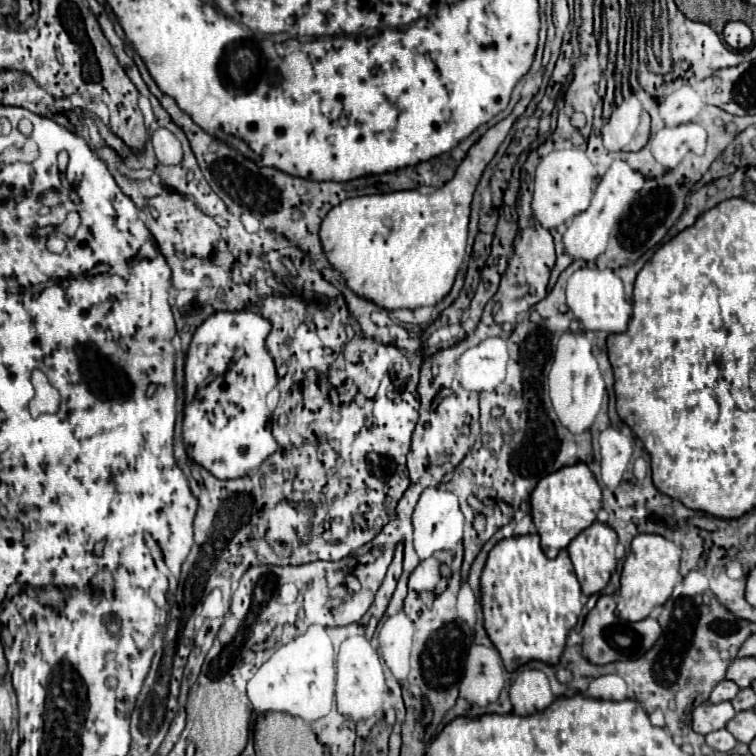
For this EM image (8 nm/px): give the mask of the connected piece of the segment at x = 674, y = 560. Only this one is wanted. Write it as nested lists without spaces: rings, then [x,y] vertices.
[[[640,533],[632,541],[632,549],[622,565],[622,587],[616,597],[616,617],[624,621],[642,621],[656,605],[662,605],[672,595],[676,581],[680,579],[680,547],[662,535]]]

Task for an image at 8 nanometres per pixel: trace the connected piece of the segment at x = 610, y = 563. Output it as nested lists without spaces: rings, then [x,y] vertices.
[[[598,521],[578,533],[574,541],[570,541],[568,555],[572,559],[584,595],[600,593],[608,585],[610,575],[616,569],[616,543],[618,537],[614,529]]]

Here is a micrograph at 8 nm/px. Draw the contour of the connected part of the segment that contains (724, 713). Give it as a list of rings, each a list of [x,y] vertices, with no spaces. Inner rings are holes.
[[[730,701],[724,703],[702,703],[692,711],[692,729],[700,735],[712,733],[722,729],[732,717],[734,717],[734,707]]]

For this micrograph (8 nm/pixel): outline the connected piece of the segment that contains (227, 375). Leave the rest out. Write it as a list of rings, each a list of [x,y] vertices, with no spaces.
[[[240,309],[240,311],[218,311],[212,313],[204,323],[198,325],[198,329],[192,335],[188,353],[186,353],[186,409],[184,409],[184,445],[186,445],[186,453],[190,459],[194,459],[198,465],[206,467],[214,477],[218,479],[236,479],[242,477],[246,473],[252,473],[254,469],[260,467],[260,463],[272,455],[276,451],[276,441],[272,437],[272,427],[270,427],[270,411],[266,407],[266,395],[270,389],[274,389],[278,385],[278,373],[274,367],[274,359],[270,357],[268,349],[266,349],[266,337],[270,333],[272,325],[270,321],[266,321],[260,313],[252,311],[252,309]]]

